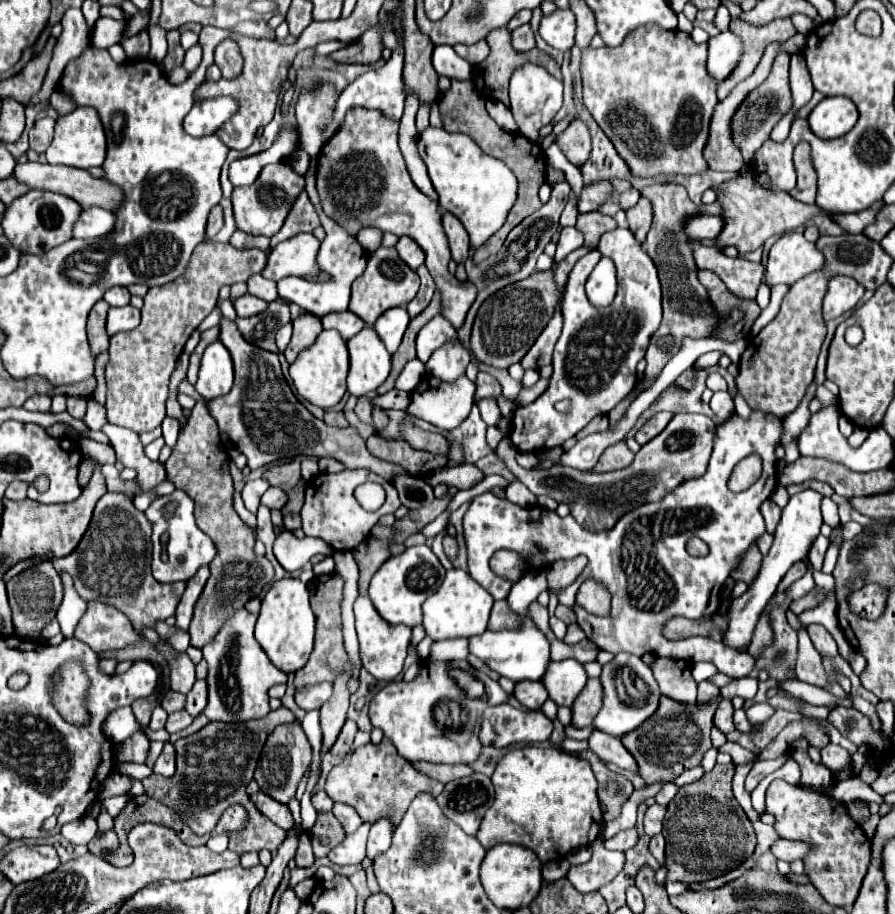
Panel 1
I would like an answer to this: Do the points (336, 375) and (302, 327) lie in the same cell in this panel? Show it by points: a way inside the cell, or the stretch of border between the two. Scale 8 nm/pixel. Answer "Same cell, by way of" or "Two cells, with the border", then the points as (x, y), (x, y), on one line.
Two cells, with the border (290, 363), (293, 363), (296, 360), (296, 357), (304, 349), (311, 347), (316, 342), (318, 335), (320, 335), (320, 333), (323, 330)

